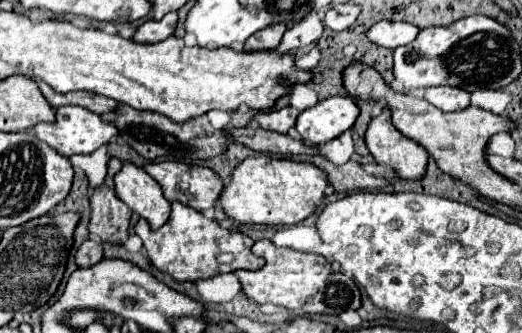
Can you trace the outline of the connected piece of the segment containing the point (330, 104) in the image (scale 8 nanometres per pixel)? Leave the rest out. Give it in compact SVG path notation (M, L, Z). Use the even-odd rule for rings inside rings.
M332 96L304 110L296 120L296 130L306 144L324 144L350 130L358 118L358 106L348 96Z

